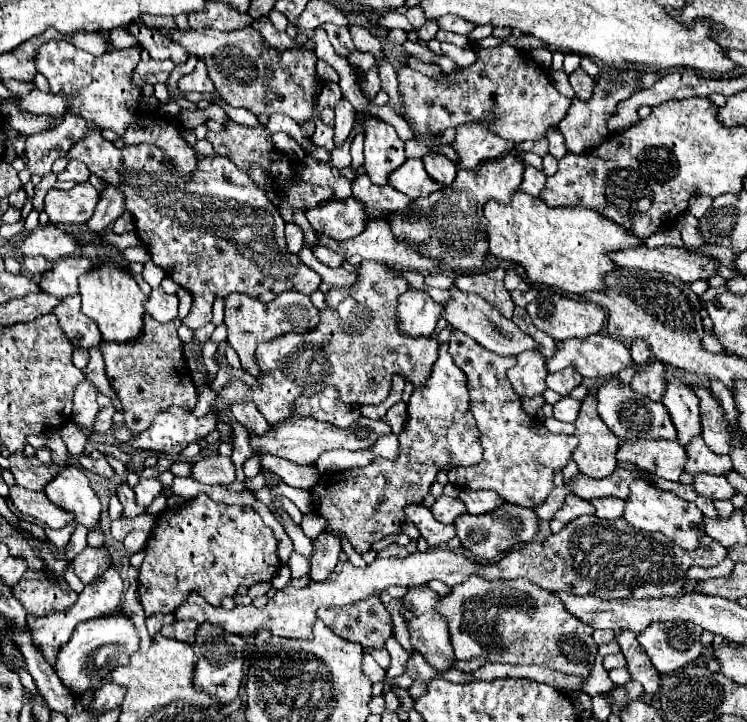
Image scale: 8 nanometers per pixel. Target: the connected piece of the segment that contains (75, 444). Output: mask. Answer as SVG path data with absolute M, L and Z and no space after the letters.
M67 422L63 428L58 430L58 433L64 443L67 443L69 456L75 456L75 454L83 452L87 436L73 422Z

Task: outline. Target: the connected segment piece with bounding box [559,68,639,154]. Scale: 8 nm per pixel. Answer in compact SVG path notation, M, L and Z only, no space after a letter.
M607 68L601 72L601 76L597 78L597 84L595 84L595 92L591 96L591 100L587 102L579 102L579 100L573 100L563 124L559 124L559 130L561 134L565 136L565 146L567 146L567 152L573 152L573 154L585 154L589 150L595 150L601 140L607 140L609 132L607 132L607 116L611 112L615 112L615 106L619 100L625 100L627 96L631 96L633 92L637 92L639 88L635 86L639 78L639 72L635 68L629 68L629 70L615 70L615 68Z

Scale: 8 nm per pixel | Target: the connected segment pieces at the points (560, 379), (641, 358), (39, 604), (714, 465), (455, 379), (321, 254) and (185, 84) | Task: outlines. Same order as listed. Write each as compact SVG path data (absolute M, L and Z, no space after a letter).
M567 368L567 370L563 370L563 372L549 374L549 376L547 376L547 386L549 386L551 390L555 390L557 394L567 396L575 386L581 384L581 380L583 380L583 378L579 376L579 372L575 372L575 368Z
M633 340L629 346L629 352L631 352L631 358L637 360L635 364L645 364L649 360L649 348L643 340Z
M27 570L19 584L13 586L11 594L25 606L27 614L47 616L71 608L77 602L77 592L73 592L67 582L49 570Z
M695 436L695 440L691 440L691 444L687 444L685 452L687 452L685 472L689 472L689 474L699 474L699 472L729 474L731 472L731 458L711 452L701 436Z
M439 344L439 358L433 364L433 372L425 386L413 390L407 412L409 420L403 434L399 434L399 458L395 462L375 458L369 466L345 470L333 480L329 480L329 474L323 474L311 488L313 504L327 518L329 532L343 535L359 554L387 534L407 534L417 540L419 530L405 518L403 508L407 504L421 504L437 470L443 470L449 462L455 466L473 466L481 460L483 448L479 444L479 428L469 410L467 376L451 360L447 344Z
M321 246L313 250L313 256L315 256L319 262L323 262L323 264L327 264L327 266L331 266L331 268L339 268L341 262L343 262L343 256L339 256L337 252L333 252L333 250L329 250L329 248L321 248Z
M197 60L195 70L179 78L179 88L183 92L191 92L191 90L193 92L201 92L201 94L213 94L215 92L213 84L211 84L211 78L207 76L203 60Z

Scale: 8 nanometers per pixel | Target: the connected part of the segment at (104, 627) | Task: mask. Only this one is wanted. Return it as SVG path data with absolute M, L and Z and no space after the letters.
M123 614L87 620L75 628L71 640L59 650L55 672L73 694L83 696L85 692L99 688L99 684L103 684L103 680L113 668L127 664L129 656L137 648L139 648L139 634L133 628L131 620L125 618Z

